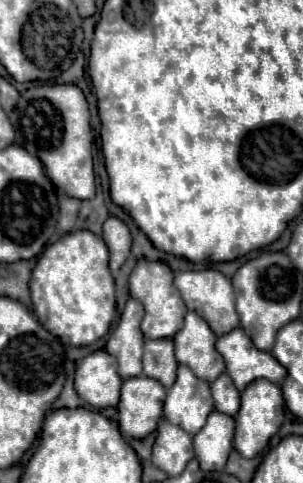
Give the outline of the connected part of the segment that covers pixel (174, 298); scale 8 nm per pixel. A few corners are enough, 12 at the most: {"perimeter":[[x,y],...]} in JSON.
{"perimeter":[[140,259],[130,297],[146,339],[174,337],[186,305],[162,261]]}

